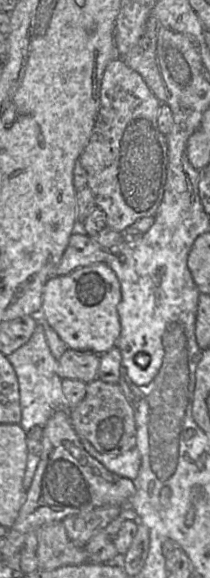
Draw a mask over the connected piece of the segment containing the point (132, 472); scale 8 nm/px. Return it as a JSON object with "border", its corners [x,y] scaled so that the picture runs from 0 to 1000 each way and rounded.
{"border":[[[381,758],[381,765],[405,780],[524,817],[629,832],[657,824],[671,804],[671,787],[648,773],[557,789],[471,784],[405,760]]]}

